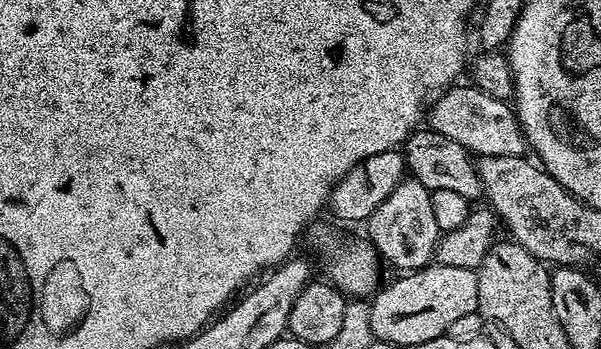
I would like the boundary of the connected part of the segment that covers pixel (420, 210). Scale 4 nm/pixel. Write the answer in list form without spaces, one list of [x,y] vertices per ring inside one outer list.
[[[405,179],[382,199],[382,203],[370,215],[366,222],[367,240],[385,262],[387,260],[396,271],[423,269],[436,256],[436,245],[440,242],[442,228],[436,218],[436,205],[432,202],[433,194],[417,181]]]

